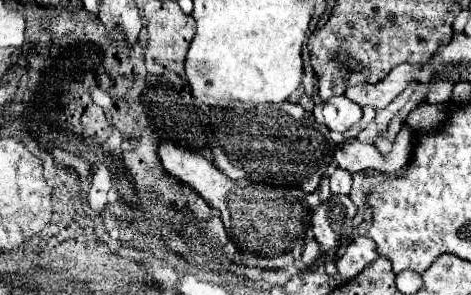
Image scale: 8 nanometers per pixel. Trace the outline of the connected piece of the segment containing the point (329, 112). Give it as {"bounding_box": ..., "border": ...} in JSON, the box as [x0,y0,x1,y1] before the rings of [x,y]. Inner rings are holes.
{"bounding_box":[312,95,362,133],"border":[[[340,95],[340,97],[332,97],[330,101],[316,105],[312,115],[316,123],[326,125],[330,131],[346,133],[354,123],[358,123],[358,119],[362,117],[362,109],[348,97]]]}

